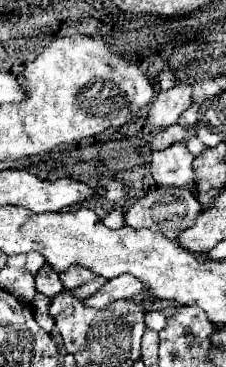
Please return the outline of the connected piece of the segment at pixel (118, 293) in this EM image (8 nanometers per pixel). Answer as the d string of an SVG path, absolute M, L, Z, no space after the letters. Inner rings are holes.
M120 275L120 277L110 279L96 295L88 297L86 305L94 307L94 309L104 309L112 301L130 299L142 291L146 291L146 287L142 287L140 279L134 279L132 275Z

